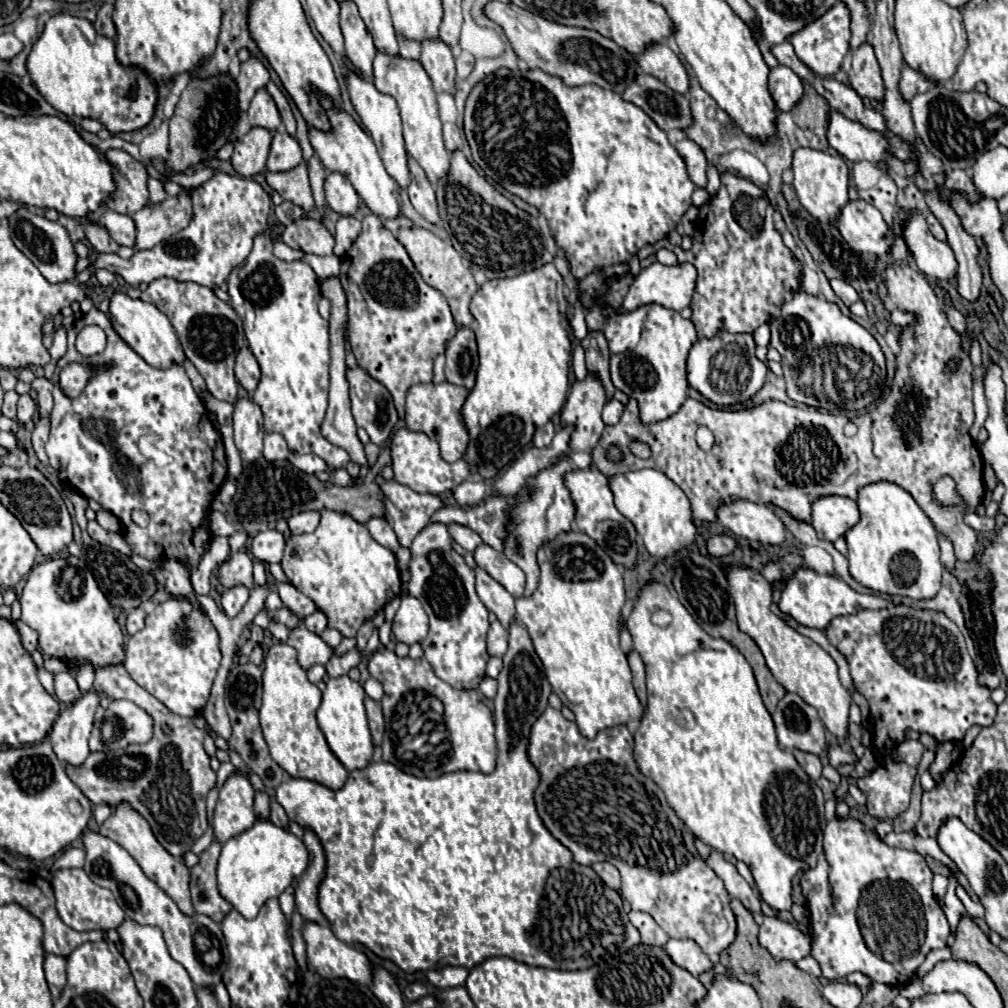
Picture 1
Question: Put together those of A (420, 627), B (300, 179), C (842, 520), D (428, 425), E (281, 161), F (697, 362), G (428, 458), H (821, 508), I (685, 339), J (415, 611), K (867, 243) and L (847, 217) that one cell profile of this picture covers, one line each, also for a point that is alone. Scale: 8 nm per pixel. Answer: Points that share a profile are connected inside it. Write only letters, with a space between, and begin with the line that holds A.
A J
B
C H
D
E
F
G
I
K L

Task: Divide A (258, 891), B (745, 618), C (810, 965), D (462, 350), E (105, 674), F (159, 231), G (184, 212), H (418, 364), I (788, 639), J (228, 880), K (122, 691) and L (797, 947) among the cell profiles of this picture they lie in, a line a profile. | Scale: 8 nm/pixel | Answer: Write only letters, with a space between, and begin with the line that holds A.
A J
B I
C
D
E K
F G
H
L

